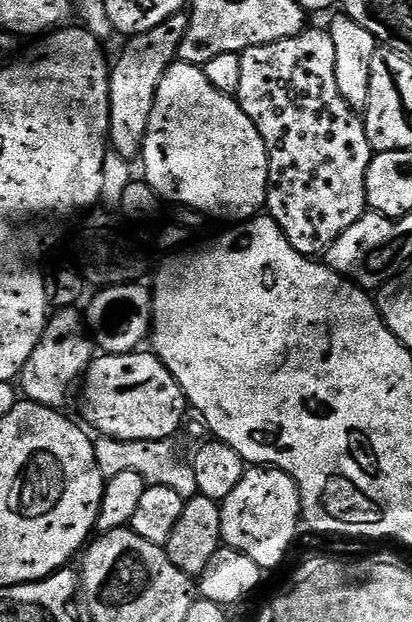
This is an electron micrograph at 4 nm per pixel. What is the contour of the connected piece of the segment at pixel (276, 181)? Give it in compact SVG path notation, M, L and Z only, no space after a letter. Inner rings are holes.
M301 31L292 41L250 49L238 58L239 74L235 77L233 104L245 123L257 135L267 160L266 216L281 227L285 239L301 255L319 259L337 239L349 231L368 212L363 194L363 176L369 150L363 134L360 114L350 109L337 95L333 83L333 47L326 32Z

